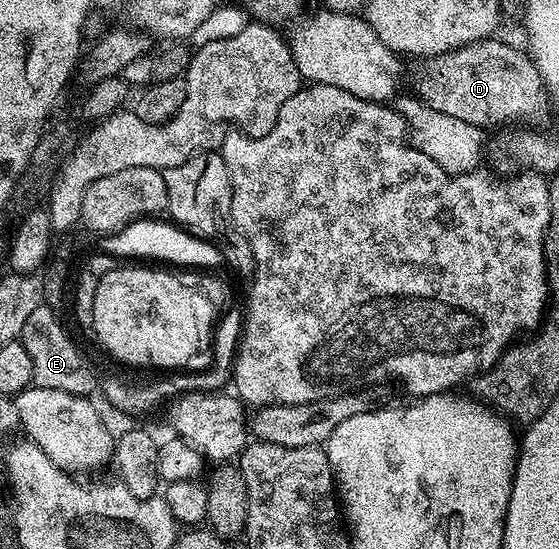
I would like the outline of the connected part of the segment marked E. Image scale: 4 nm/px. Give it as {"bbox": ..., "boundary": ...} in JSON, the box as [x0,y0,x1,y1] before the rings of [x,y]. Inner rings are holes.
{"bbox":[21,303,97,397],"boundary":[[[44,303],[29,315],[23,328],[21,338],[25,351],[29,351],[29,359],[33,359],[33,382],[40,389],[53,391],[69,391],[78,397],[87,397],[96,392],[97,376],[91,370],[89,362],[83,358],[83,353],[71,342],[69,334],[63,330],[59,317],[50,304]]]}

